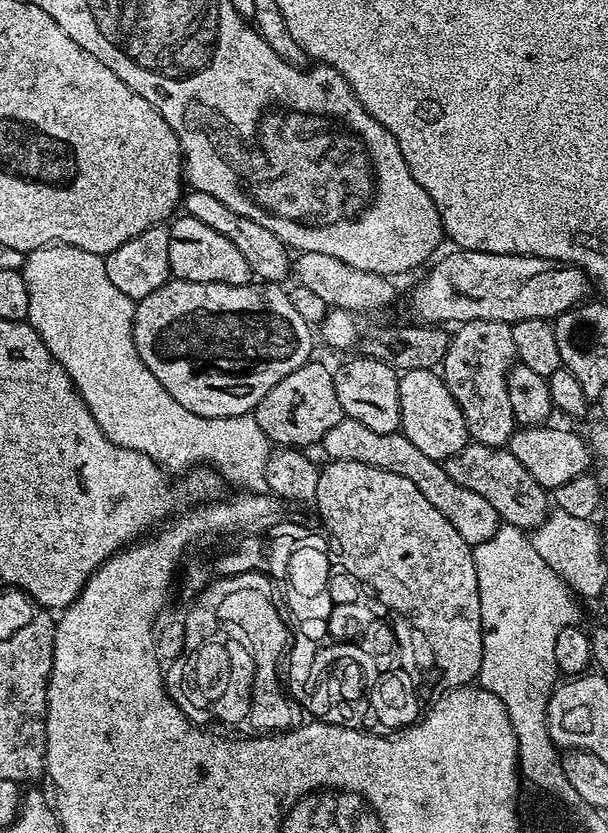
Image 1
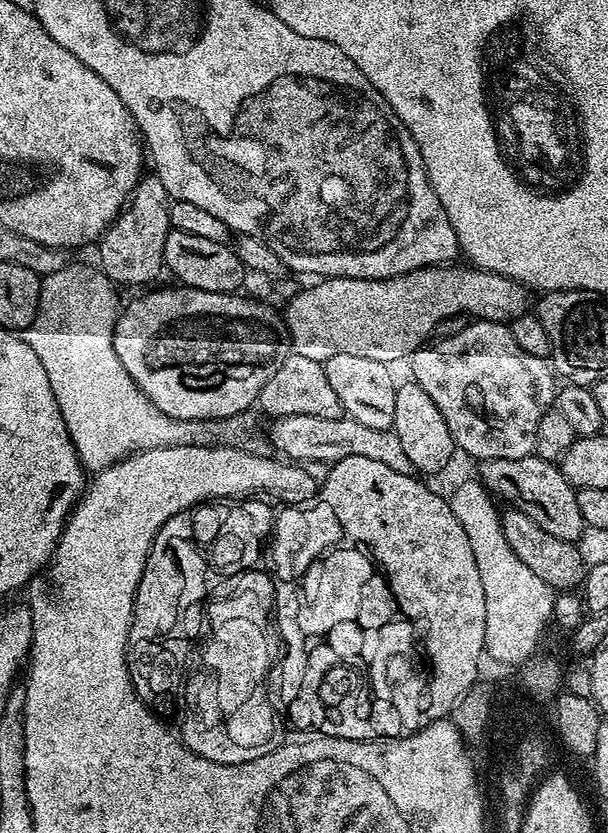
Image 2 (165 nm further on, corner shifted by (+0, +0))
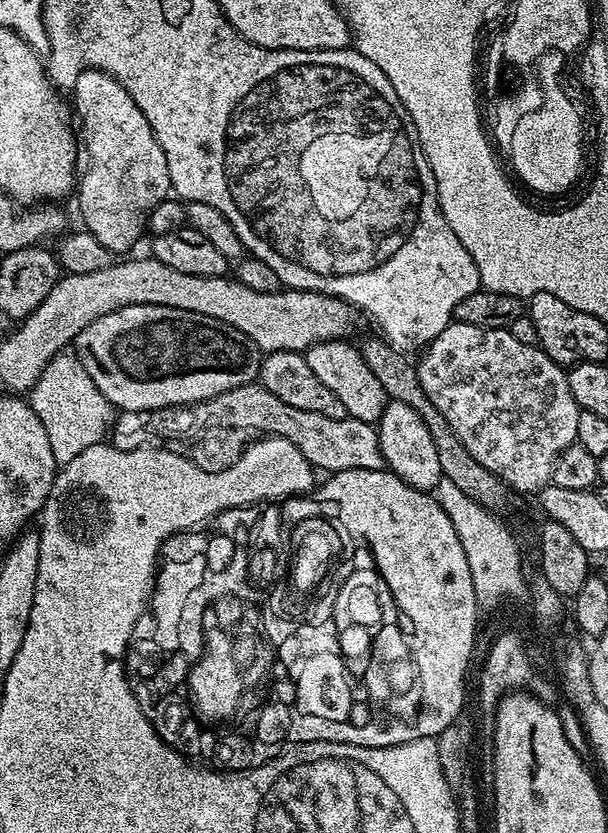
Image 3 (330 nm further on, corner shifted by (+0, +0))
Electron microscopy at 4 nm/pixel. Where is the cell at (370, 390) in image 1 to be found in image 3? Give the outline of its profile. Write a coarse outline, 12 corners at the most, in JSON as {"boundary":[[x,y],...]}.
{"boundary":[[323,340],[303,353],[351,419],[375,425],[386,390],[355,343]]}

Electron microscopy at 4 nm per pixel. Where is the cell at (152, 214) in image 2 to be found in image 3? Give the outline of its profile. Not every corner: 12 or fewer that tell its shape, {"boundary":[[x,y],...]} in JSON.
{"boundary":[[87,68],[75,192],[109,254],[145,235],[172,192],[166,154],[134,98]]}

